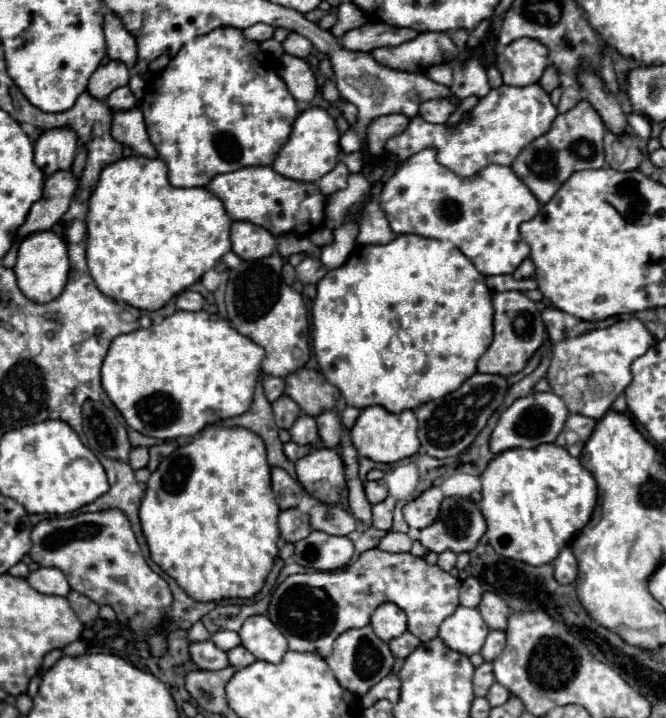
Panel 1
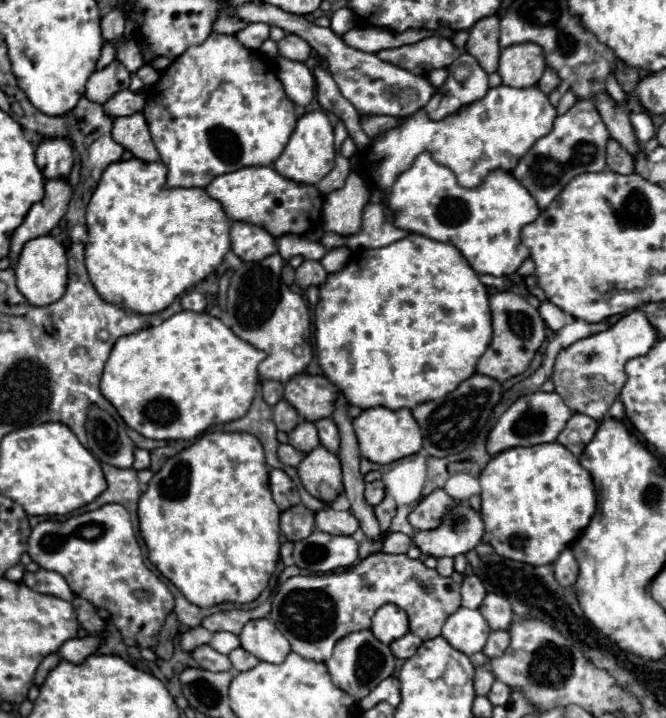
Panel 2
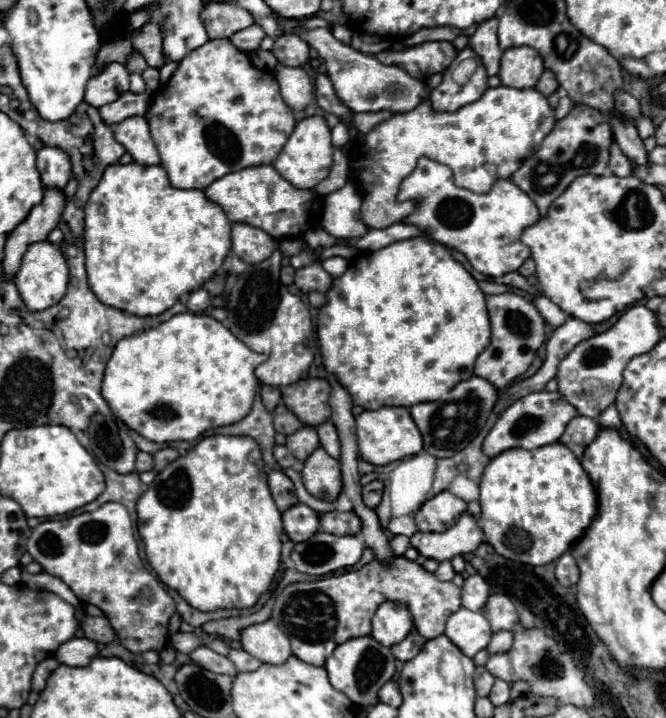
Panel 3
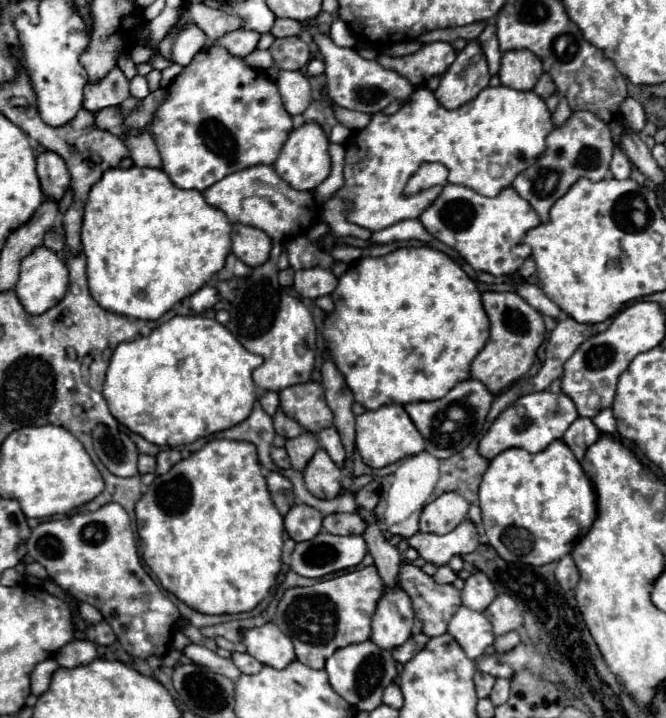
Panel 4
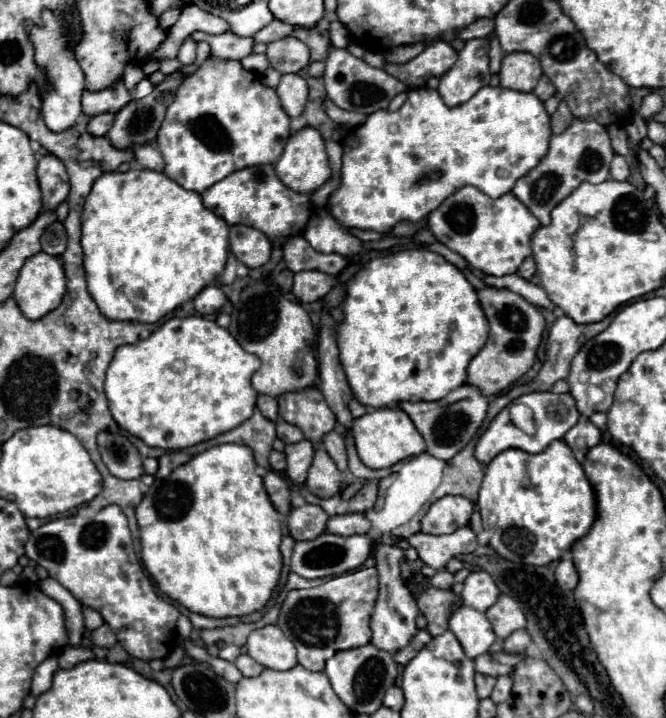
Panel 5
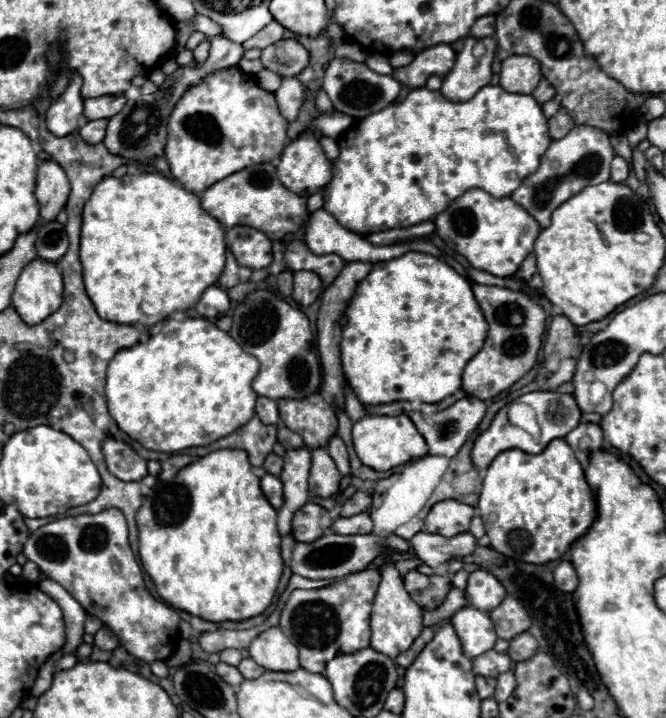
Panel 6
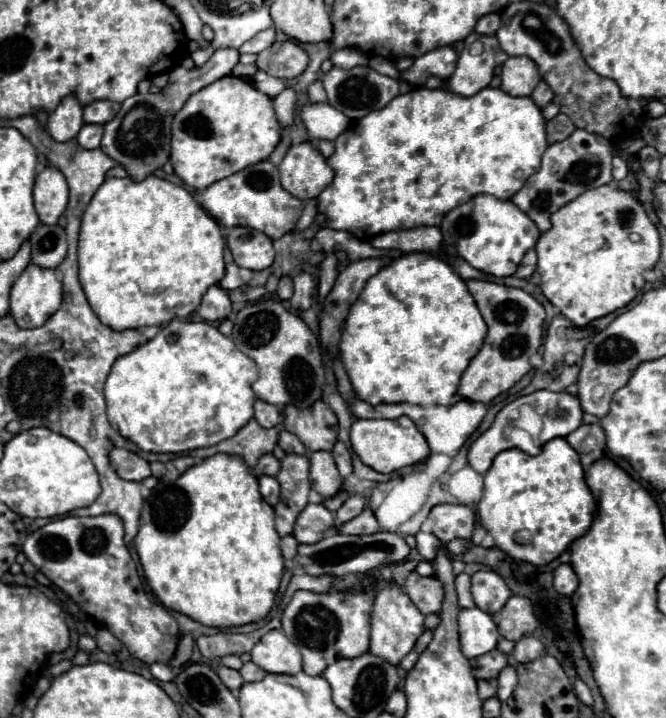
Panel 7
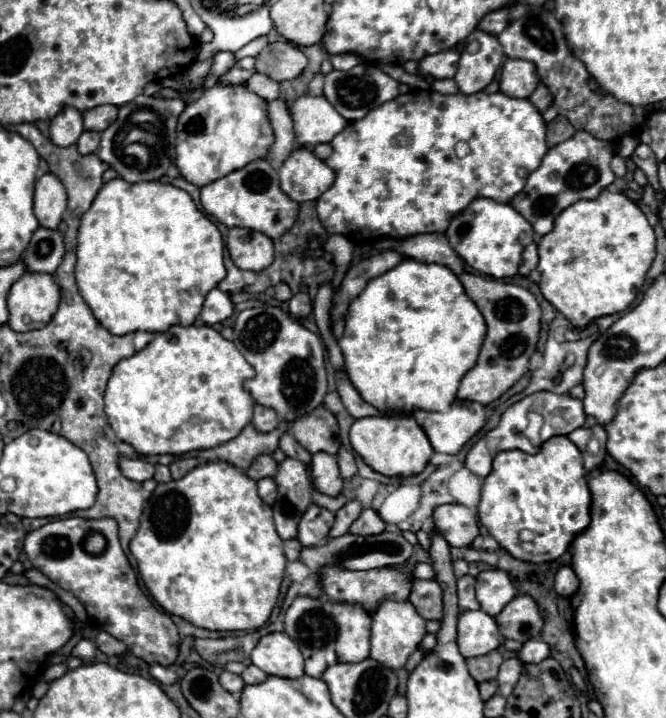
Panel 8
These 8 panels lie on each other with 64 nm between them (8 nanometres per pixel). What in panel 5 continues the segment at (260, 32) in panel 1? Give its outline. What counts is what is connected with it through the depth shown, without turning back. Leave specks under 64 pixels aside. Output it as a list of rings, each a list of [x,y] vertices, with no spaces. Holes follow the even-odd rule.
[[[196,31],[191,35],[195,41],[206,41],[210,45],[211,55],[220,60],[242,60],[252,50],[252,38],[236,38],[234,34],[208,35]]]

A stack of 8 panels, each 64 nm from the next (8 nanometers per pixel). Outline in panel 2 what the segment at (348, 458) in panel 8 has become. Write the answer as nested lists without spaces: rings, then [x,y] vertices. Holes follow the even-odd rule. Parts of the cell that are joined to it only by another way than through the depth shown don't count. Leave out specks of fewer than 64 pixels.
[[[318,420],[316,422],[316,430],[318,430],[318,436],[320,436],[320,444],[332,452],[332,454],[338,454],[338,448],[340,448],[340,438],[338,438],[338,428],[332,420]]]

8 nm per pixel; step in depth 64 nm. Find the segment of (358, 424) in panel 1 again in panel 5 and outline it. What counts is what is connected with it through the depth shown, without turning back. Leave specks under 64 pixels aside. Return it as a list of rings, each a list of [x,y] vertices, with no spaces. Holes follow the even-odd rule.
[[[380,408],[364,414],[362,418],[356,418],[352,424],[352,434],[354,434],[360,460],[374,470],[390,468],[400,460],[426,452],[424,438],[408,418],[408,414],[404,414],[404,410],[398,410],[398,408]]]

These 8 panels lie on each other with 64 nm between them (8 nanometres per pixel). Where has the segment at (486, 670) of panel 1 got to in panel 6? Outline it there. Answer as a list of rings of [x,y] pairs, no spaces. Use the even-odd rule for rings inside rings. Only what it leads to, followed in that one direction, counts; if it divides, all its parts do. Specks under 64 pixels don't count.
[[[488,678],[486,682],[476,682],[476,688],[478,688],[480,698],[490,698],[494,694],[494,690],[496,690],[496,680]]]

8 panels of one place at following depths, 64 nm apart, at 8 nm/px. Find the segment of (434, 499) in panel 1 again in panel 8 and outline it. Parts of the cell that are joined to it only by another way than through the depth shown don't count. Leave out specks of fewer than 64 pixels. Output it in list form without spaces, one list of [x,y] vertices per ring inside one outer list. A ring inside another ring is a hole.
[[[444,504],[436,508],[432,516],[436,530],[446,538],[450,546],[470,546],[480,534],[476,512],[464,504]]]

